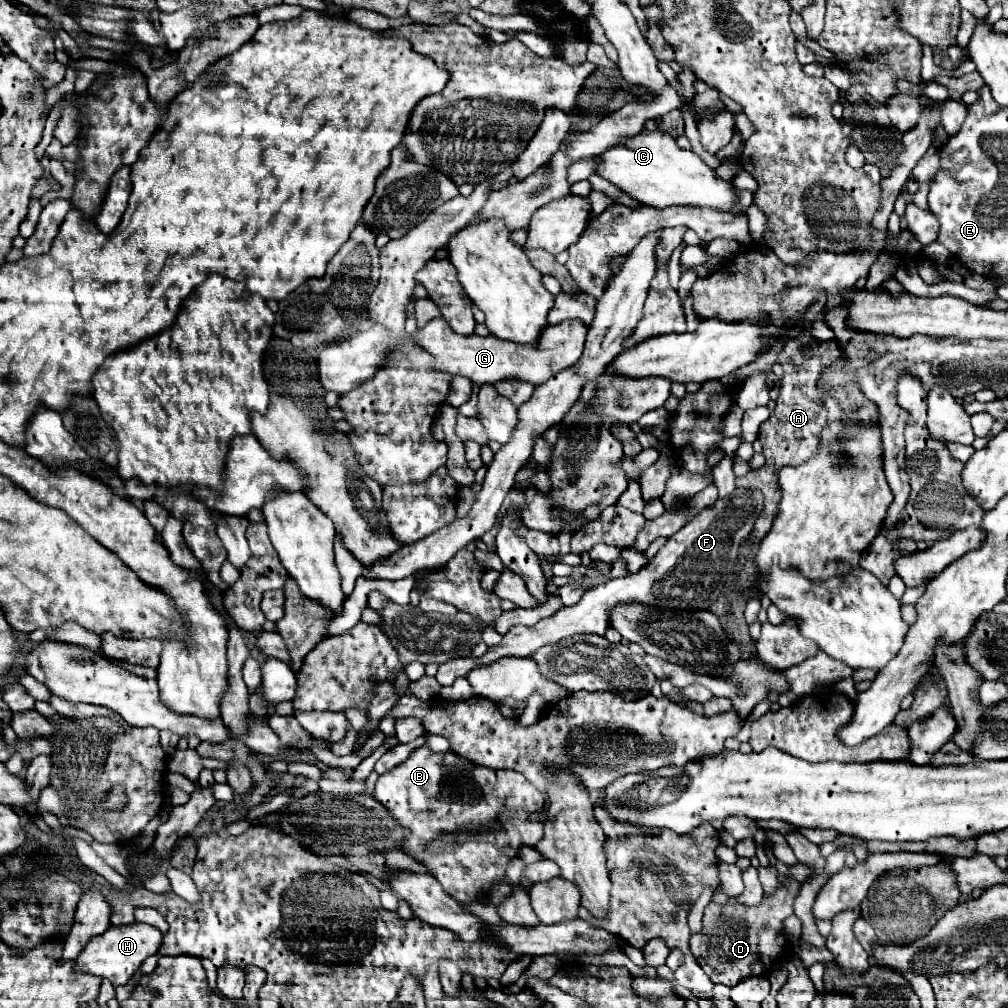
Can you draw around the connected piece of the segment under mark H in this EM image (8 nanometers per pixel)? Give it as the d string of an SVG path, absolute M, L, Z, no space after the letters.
M130 922L130 924L122 924L122 926L110 926L110 930L106 930L106 934L92 938L84 946L84 950L82 950L82 954L78 954L74 966L76 966L76 972L110 978L114 986L122 986L134 976L134 972L142 966L142 962L148 956L158 954L160 944L162 944L162 932L150 924Z

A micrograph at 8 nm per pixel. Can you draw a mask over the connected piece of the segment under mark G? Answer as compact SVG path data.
M434 318L426 326L422 326L416 334L416 342L422 350L434 356L434 364L430 370L436 372L448 372L468 378L474 386L484 384L498 384L502 380L518 380L532 386L544 384L550 376L562 372L564 368L574 366L578 358L582 356L582 348L586 342L588 326L582 320L564 320L560 324L548 326L542 332L542 338L538 340L538 346L522 346L516 342L506 342L500 338L488 336L460 336L456 334L444 318Z

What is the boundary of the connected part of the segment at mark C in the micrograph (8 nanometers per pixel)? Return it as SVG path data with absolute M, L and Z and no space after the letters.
M642 130L636 136L624 138L610 150L596 156L594 172L646 206L666 208L674 204L688 204L740 212L740 208L734 206L736 194L732 184L720 180L716 172L702 162L700 156L690 150L680 150L674 138L660 130Z

